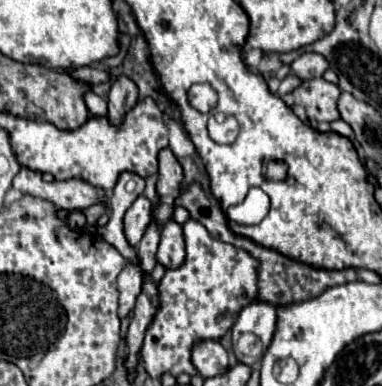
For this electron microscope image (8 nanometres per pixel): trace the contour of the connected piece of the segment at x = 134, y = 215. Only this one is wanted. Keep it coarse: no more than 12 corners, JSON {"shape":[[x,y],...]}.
{"shape":[[140,195],[124,215],[124,235],[132,247],[150,225],[152,203]]}

